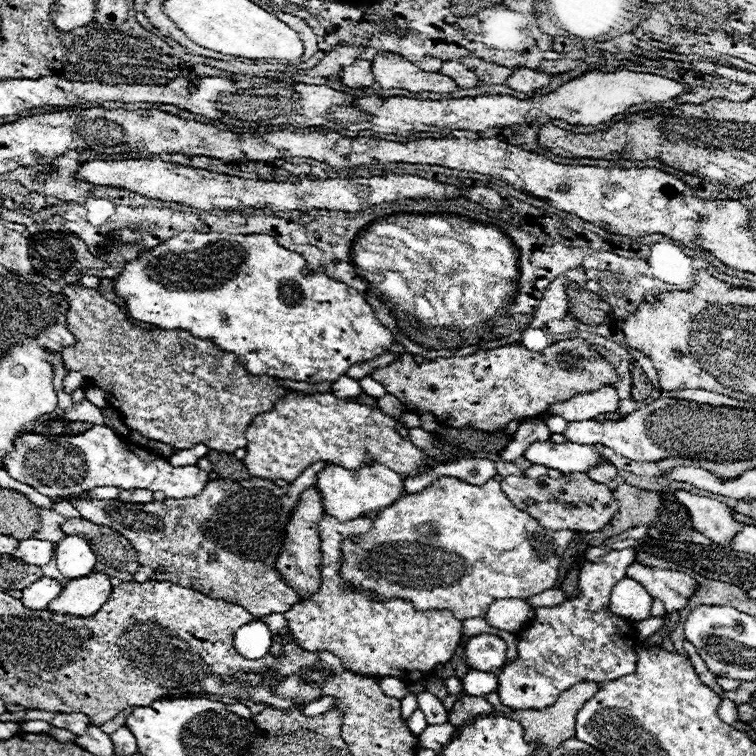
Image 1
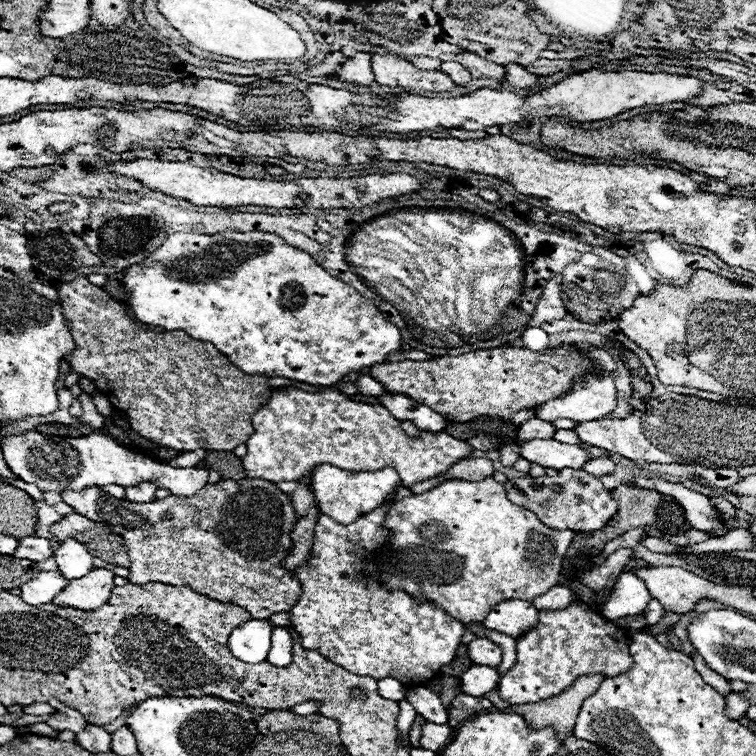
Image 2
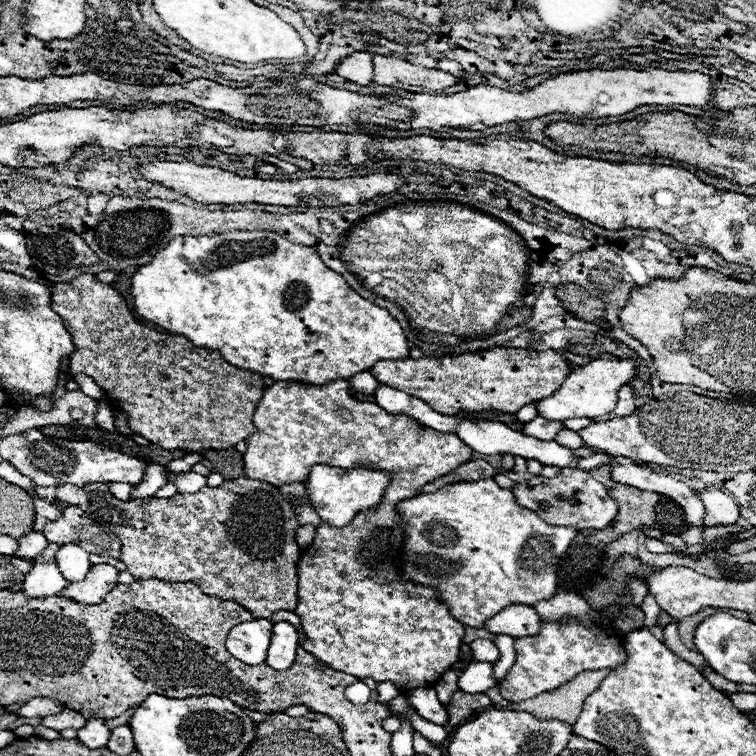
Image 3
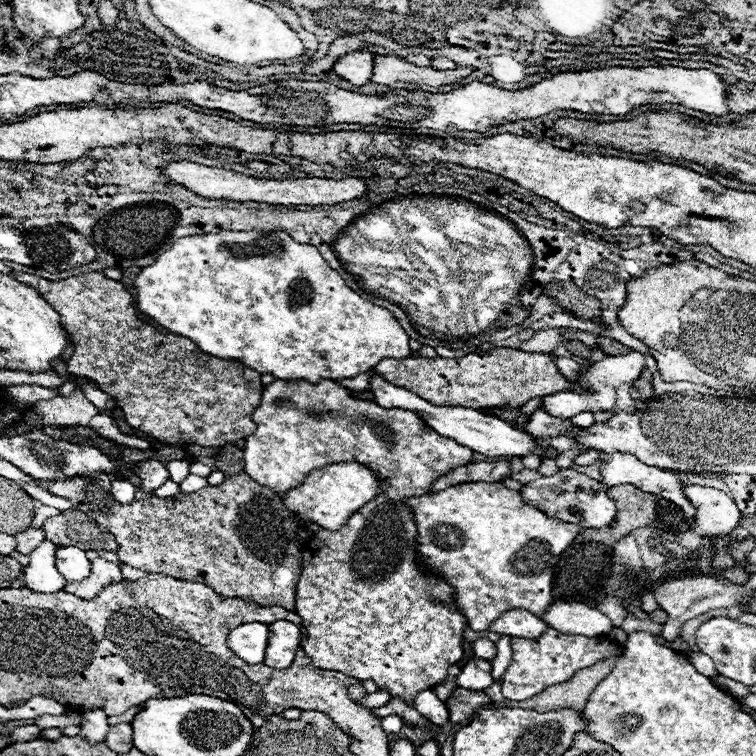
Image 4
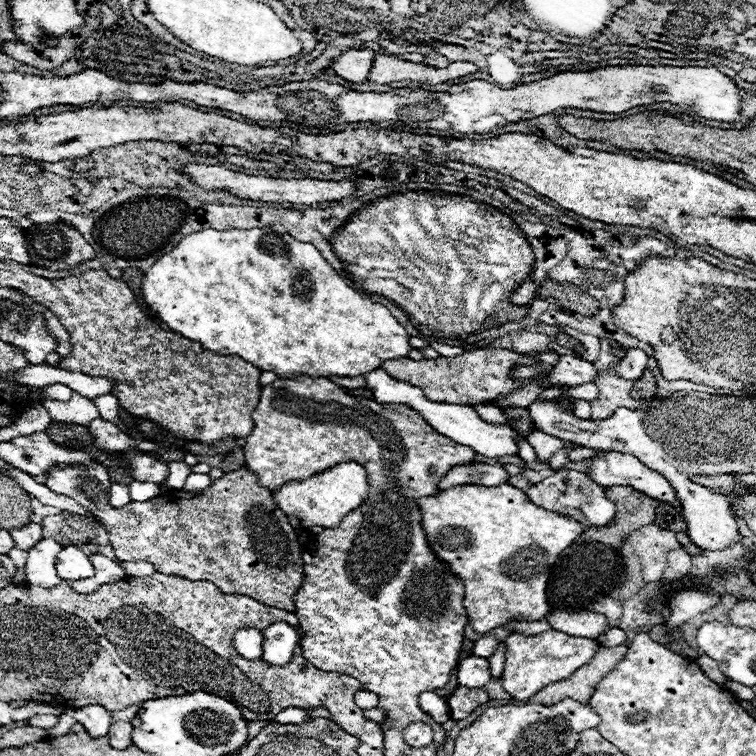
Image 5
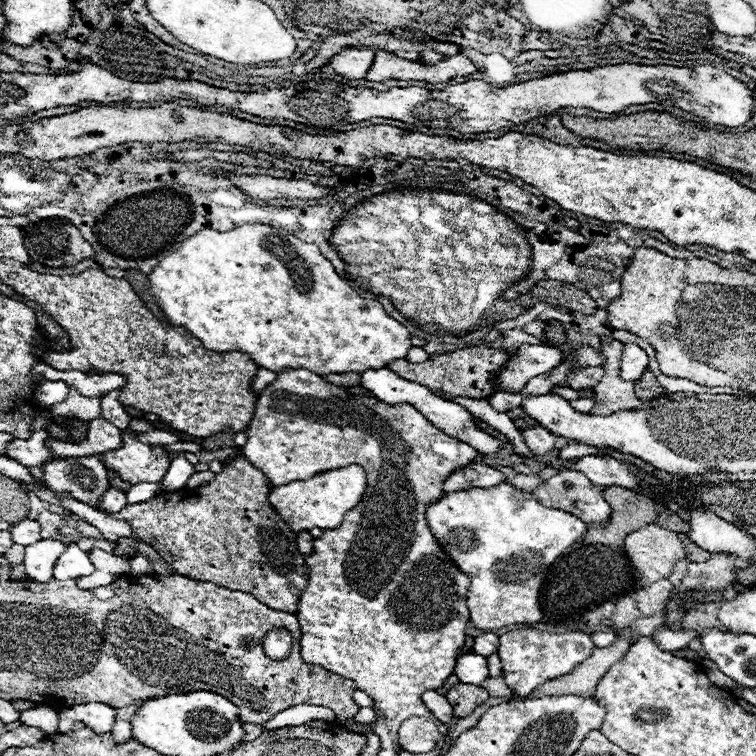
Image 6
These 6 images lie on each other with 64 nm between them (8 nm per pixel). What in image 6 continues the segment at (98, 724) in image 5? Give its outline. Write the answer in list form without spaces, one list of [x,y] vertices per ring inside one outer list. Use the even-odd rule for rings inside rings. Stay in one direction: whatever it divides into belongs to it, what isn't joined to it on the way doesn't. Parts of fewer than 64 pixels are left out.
[[[102,702],[72,706],[60,714],[58,732],[62,734],[62,732],[72,730],[74,722],[82,722],[84,726],[90,726],[92,730],[98,730],[98,734],[106,734],[112,730],[116,722],[116,708]]]

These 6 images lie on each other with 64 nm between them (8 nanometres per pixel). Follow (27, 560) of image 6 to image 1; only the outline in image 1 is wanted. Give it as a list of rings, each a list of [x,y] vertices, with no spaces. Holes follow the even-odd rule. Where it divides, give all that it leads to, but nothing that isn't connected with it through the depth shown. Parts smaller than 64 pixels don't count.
[[[42,576],[34,584],[22,590],[22,604],[30,610],[42,610],[62,592],[62,584],[54,578]]]

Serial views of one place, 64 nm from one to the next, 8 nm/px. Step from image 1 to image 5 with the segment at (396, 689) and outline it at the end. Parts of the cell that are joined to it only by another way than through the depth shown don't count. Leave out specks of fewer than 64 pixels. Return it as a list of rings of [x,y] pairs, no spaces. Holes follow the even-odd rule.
[[[358,690],[356,694],[354,694],[354,702],[364,710],[364,708],[372,708],[372,706],[378,706],[376,702],[378,702],[378,698],[374,696],[374,694],[370,694],[370,692],[364,692],[364,690]]]

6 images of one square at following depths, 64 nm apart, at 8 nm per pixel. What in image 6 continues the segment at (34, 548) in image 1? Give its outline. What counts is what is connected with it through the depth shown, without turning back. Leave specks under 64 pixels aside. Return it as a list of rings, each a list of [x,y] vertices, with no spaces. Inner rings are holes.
[[[24,518],[10,528],[10,534],[12,534],[14,544],[28,546],[28,544],[34,544],[40,540],[40,524],[36,520]]]

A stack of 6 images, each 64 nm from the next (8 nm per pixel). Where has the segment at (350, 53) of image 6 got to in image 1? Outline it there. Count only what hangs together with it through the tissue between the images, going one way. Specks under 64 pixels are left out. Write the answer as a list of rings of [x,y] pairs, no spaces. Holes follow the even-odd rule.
[[[356,58],[356,62],[352,66],[342,68],[340,82],[350,86],[350,88],[370,88],[370,86],[374,86],[374,74],[370,70],[370,60]]]

